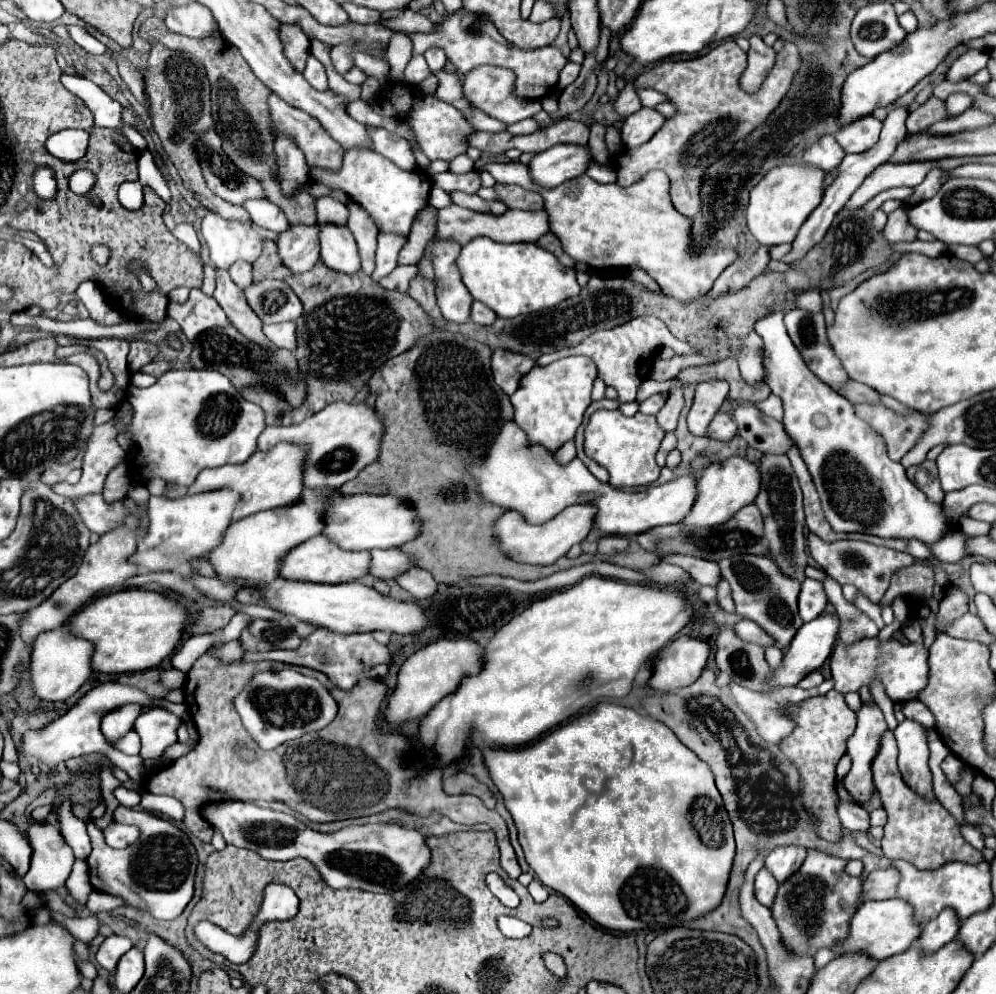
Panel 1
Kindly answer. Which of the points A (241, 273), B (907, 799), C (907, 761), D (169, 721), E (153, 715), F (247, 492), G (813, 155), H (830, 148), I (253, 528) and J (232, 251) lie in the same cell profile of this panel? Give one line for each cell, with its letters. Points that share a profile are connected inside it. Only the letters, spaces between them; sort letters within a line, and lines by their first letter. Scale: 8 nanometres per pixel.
A
B
C
D E
F
G H
I
J

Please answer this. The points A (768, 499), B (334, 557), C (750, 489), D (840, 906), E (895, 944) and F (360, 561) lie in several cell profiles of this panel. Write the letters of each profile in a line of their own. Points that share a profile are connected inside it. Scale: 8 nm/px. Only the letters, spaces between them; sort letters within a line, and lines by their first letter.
A
B F
C
D
E

